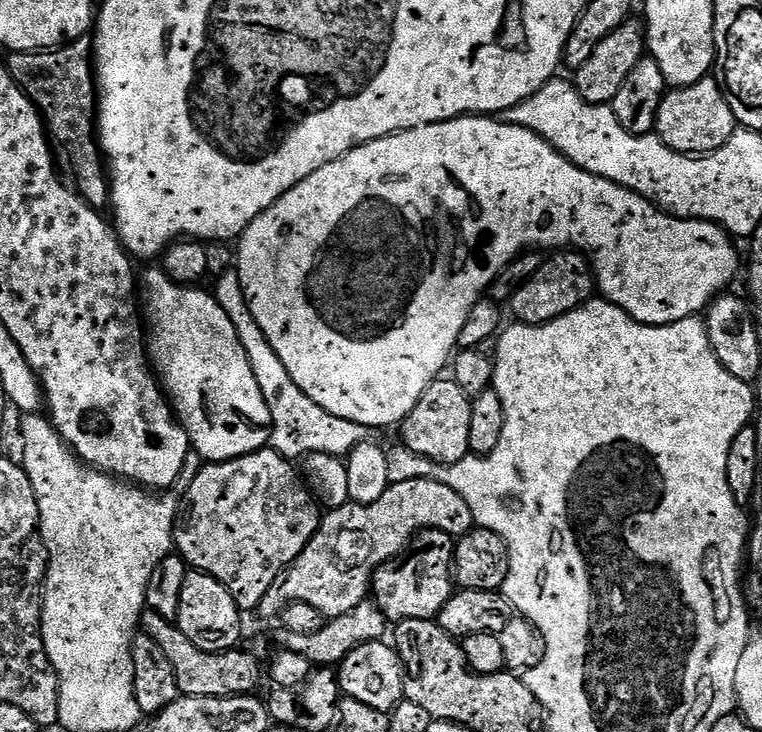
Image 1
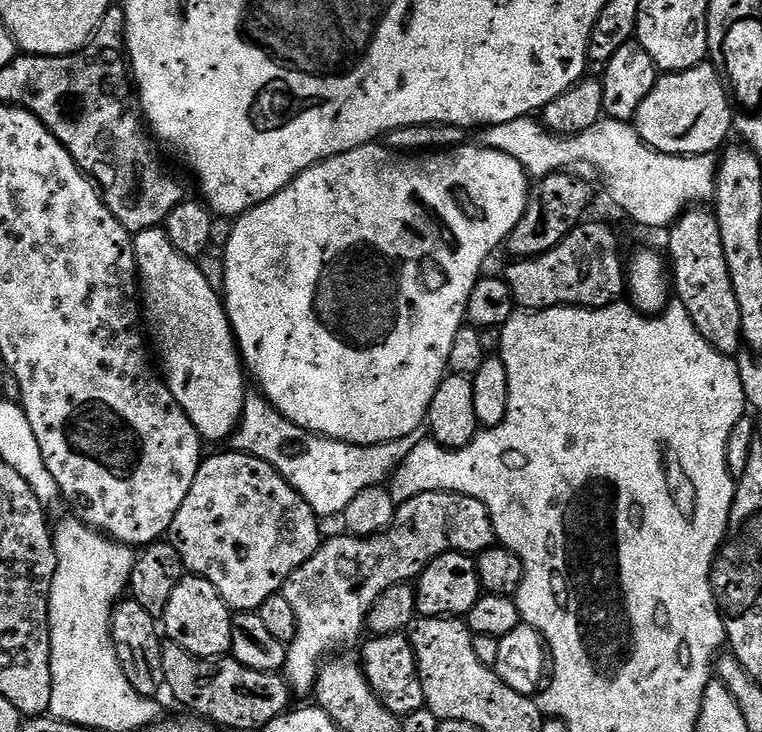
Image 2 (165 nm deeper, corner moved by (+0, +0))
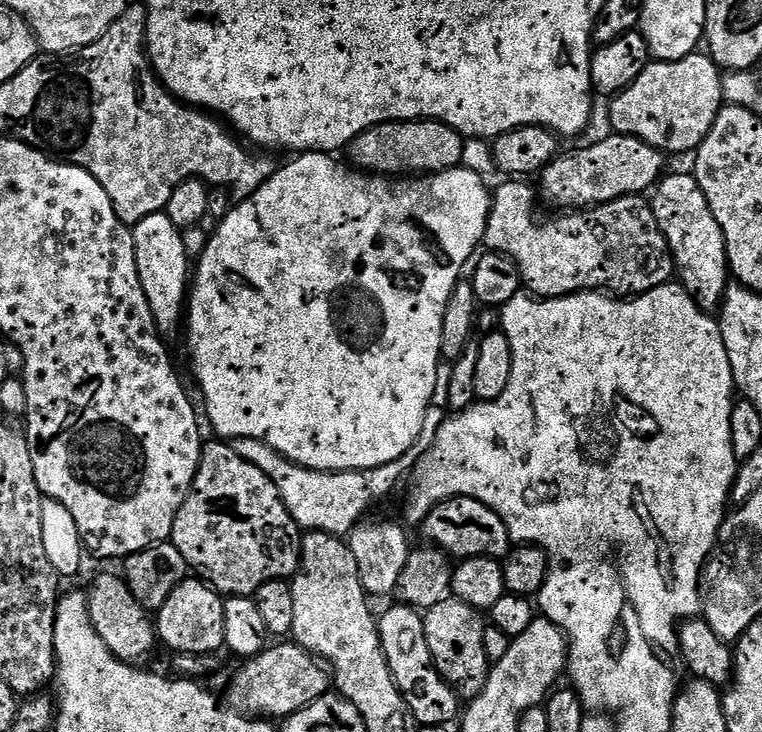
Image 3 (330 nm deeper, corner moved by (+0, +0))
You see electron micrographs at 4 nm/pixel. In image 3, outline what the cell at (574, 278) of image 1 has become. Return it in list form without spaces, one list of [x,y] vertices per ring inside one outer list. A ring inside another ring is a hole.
[[[520,178],[505,179],[505,184],[500,189],[491,193],[492,210],[488,215],[486,230],[482,241],[483,247],[490,252],[500,252],[504,256],[515,262],[518,266],[518,274],[520,275],[521,285],[531,295],[537,298],[551,298],[553,296],[572,296],[575,292],[599,292],[603,290],[608,294],[619,294],[624,298],[640,296],[643,292],[649,292],[652,288],[657,288],[663,284],[669,283],[673,279],[676,264],[672,261],[672,251],[666,242],[666,238],[662,234],[662,230],[658,226],[658,218],[654,218],[654,210],[651,203],[643,195],[630,195],[618,197],[617,200],[608,201],[605,204],[598,204],[595,207],[587,207],[583,210],[572,210],[567,214],[556,214],[553,220],[544,220],[540,224],[540,220],[536,217],[536,204],[538,205],[537,189],[531,188],[531,183],[525,182]]]

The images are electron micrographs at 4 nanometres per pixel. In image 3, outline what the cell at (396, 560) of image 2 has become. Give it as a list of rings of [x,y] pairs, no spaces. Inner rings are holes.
[[[456,496],[452,500],[445,500],[433,508],[432,513],[424,519],[422,525],[425,541],[441,548],[453,558],[467,558],[470,556],[491,556],[503,558],[513,547],[512,535],[506,530],[506,522],[490,510],[482,502],[469,496]]]

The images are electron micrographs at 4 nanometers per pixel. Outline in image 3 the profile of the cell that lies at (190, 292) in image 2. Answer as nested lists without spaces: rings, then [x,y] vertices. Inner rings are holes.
[[[167,211],[155,212],[142,222],[138,222],[132,228],[134,238],[134,250],[138,262],[138,278],[142,282],[142,290],[146,290],[146,302],[150,302],[150,310],[154,314],[154,322],[161,333],[181,331],[182,313],[186,308],[186,297],[190,291],[190,257],[186,254],[186,246],[183,245],[183,231],[174,222],[170,222]]]

